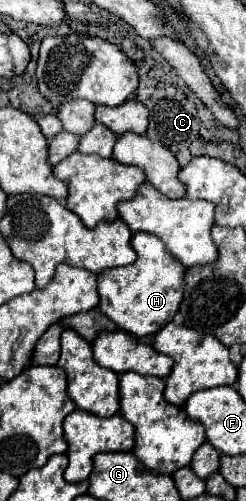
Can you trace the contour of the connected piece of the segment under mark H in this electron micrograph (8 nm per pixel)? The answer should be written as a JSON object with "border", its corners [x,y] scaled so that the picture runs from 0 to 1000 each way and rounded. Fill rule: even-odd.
{"border":[[[549,463],[533,489],[557,503],[557,519],[533,531],[451,535],[402,547],[402,619],[451,635],[492,659],[541,667],[549,675],[589,675],[687,647],[744,603],[752,535],[728,515],[679,503],[671,487],[598,463]]]}

